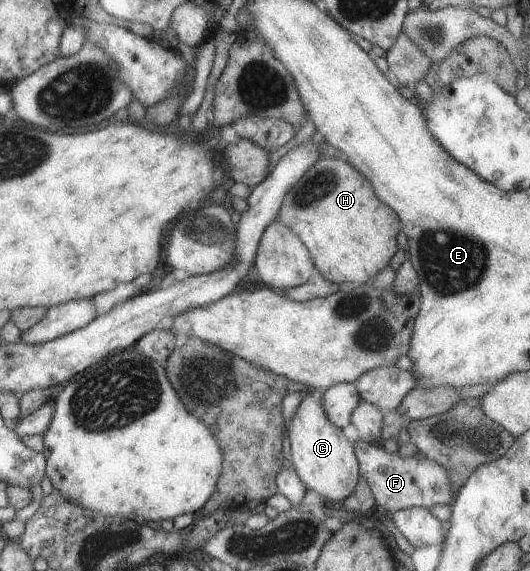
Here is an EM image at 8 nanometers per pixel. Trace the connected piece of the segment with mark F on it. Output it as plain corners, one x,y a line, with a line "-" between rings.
357,439
352,447
360,477
367,483
374,505
387,510
388,514
413,507
427,510
437,505
451,507
456,489
450,485
446,470
441,464
420,454
403,457
397,452
387,453
381,445
369,444
361,439

